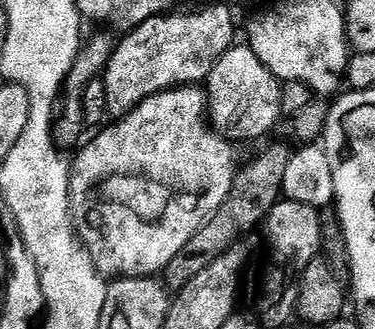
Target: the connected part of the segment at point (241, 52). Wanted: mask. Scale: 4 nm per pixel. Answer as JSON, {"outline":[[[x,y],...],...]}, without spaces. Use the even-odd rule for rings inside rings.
{"outline":[[[235,45],[216,63],[205,87],[209,120],[216,133],[230,141],[257,139],[280,120],[280,80],[260,61],[248,45]]]}

